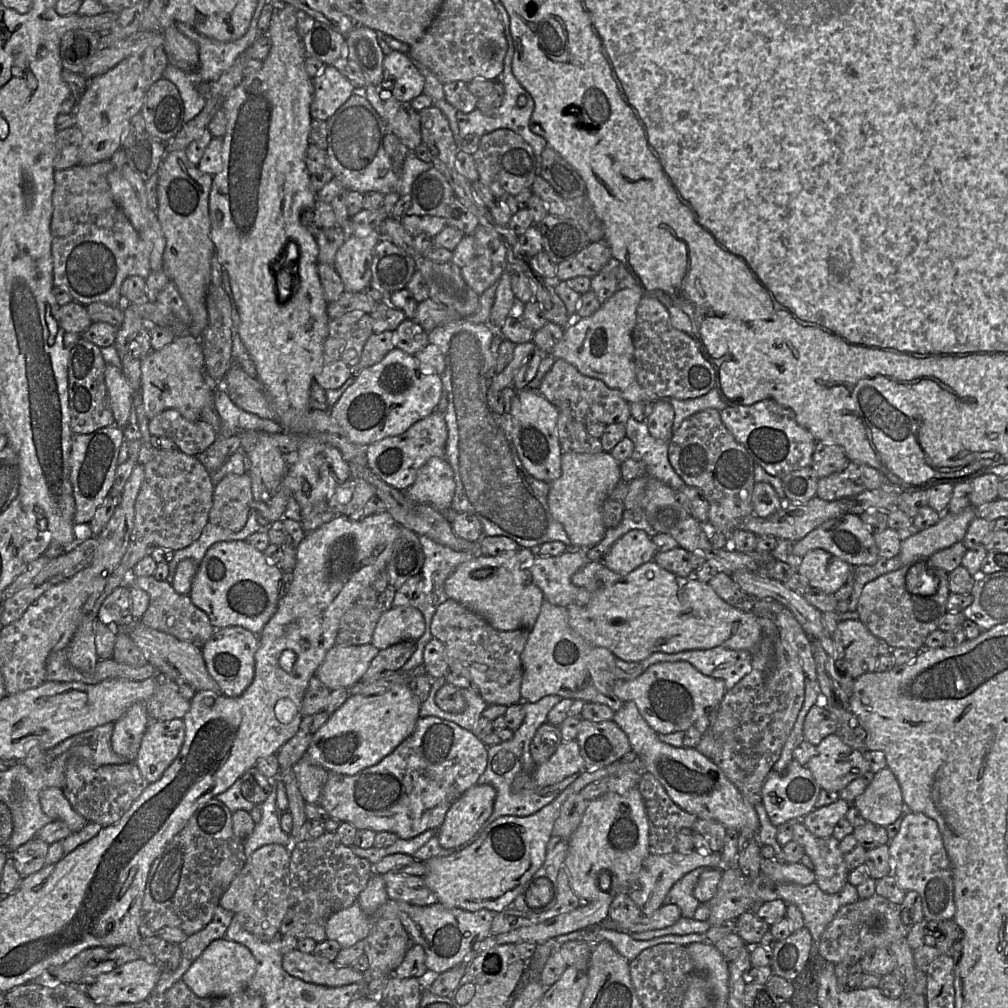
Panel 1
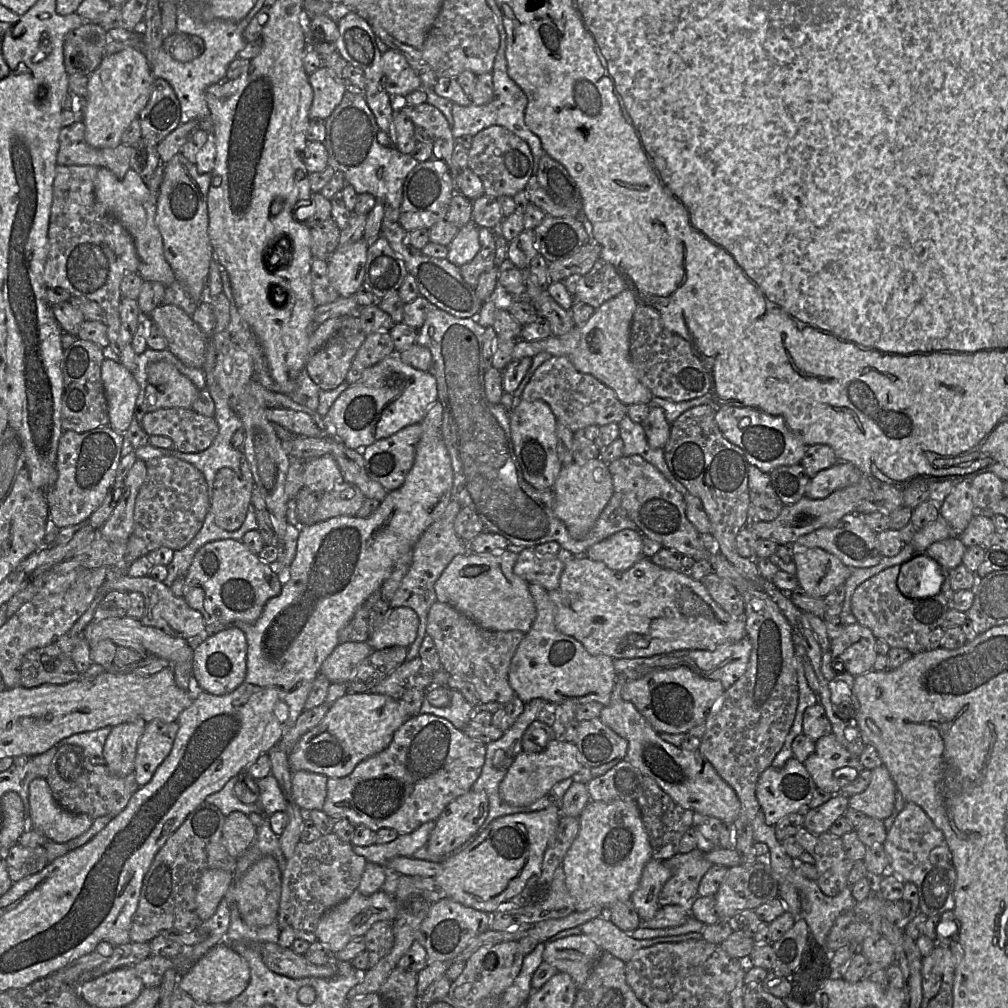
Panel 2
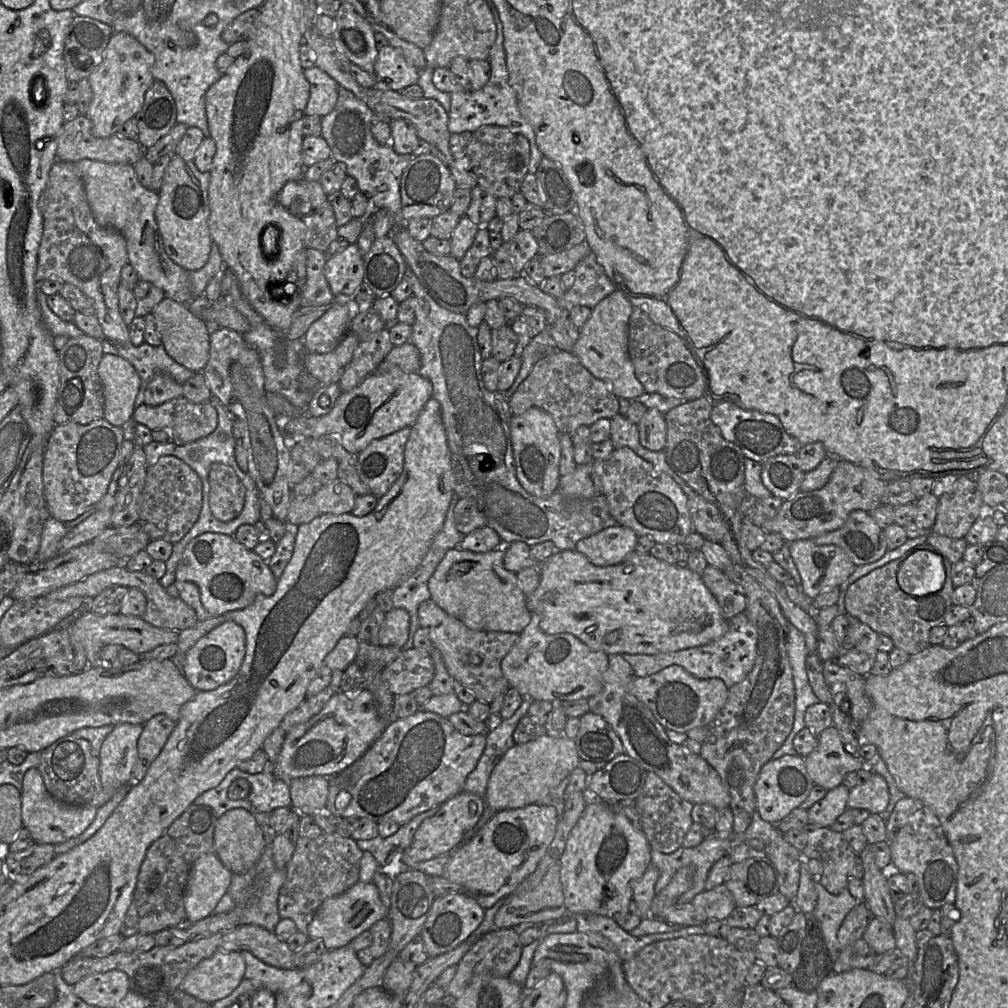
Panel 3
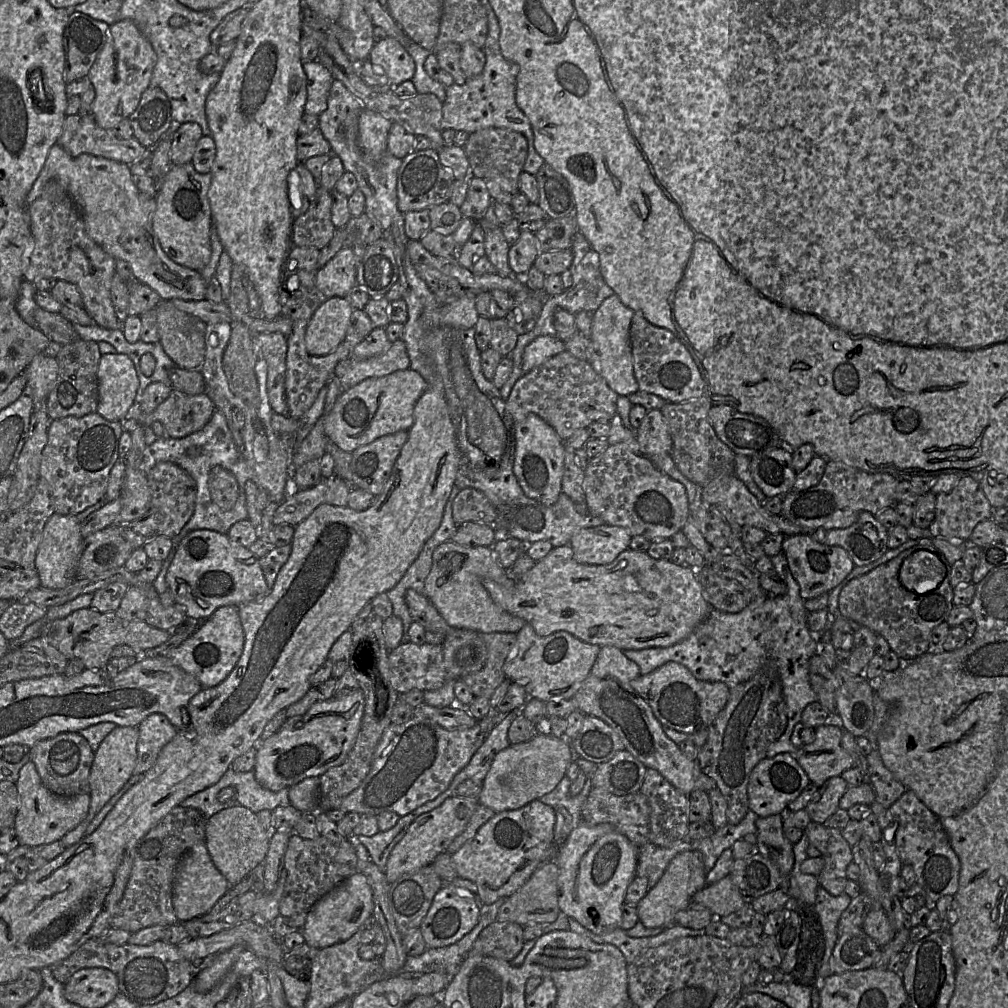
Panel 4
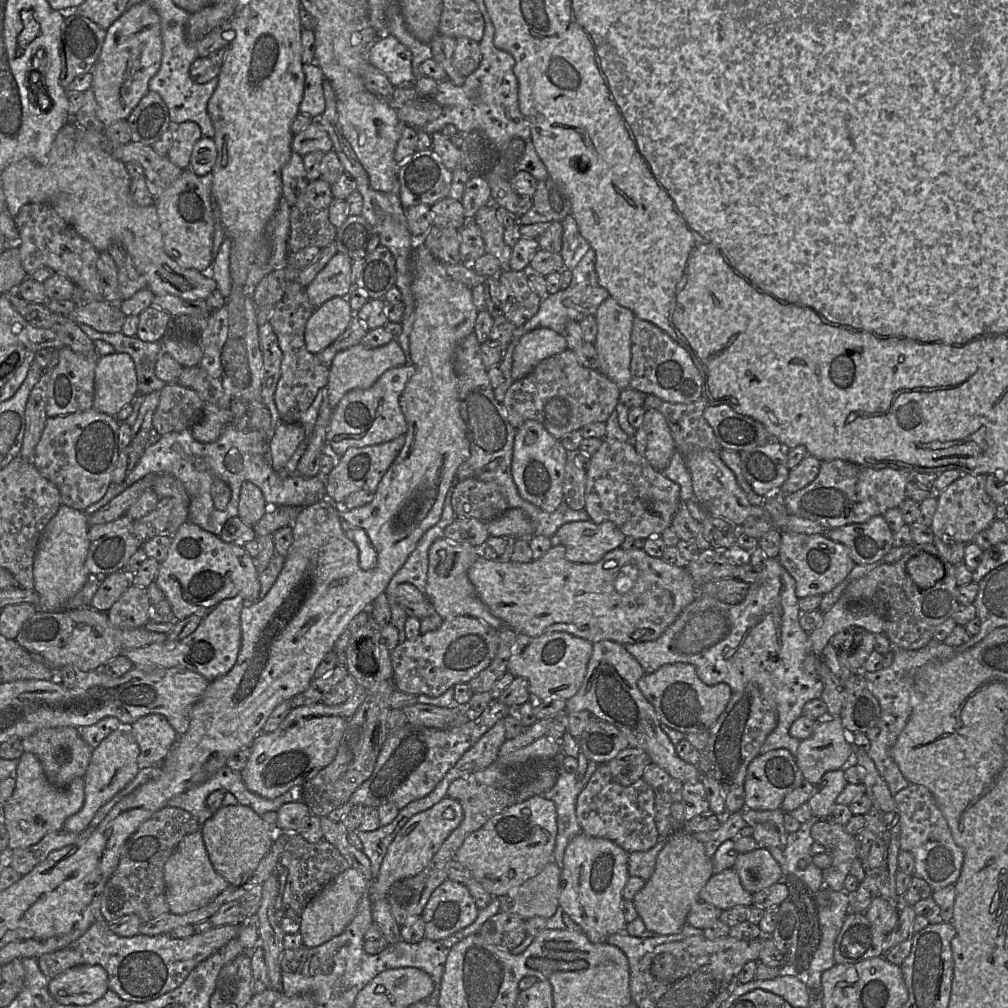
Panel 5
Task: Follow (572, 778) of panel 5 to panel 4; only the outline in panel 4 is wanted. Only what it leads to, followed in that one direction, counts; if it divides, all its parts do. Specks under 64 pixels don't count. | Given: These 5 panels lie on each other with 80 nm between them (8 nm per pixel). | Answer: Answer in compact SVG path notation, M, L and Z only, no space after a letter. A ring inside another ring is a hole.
M565 775L553 791L539 799L555 811L554 843L558 852L573 829L582 822L581 811L589 792L593 788L591 777L587 776L582 791L578 795L572 796L570 794L571 784L572 781Z

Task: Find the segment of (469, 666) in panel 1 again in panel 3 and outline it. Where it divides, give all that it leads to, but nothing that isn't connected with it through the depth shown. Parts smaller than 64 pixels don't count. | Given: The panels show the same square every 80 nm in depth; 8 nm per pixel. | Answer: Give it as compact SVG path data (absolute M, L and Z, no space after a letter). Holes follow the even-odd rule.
M428 599L419 605L418 619L420 626L427 630L433 646L440 651L449 675L469 689L476 700L490 705L499 694L505 694L510 688L507 679L502 673L501 662L518 642L519 634L511 632L472 630L466 627L460 620L447 614L431 599ZM471 655L479 655L482 658L482 662L479 665L471 664L469 661Z

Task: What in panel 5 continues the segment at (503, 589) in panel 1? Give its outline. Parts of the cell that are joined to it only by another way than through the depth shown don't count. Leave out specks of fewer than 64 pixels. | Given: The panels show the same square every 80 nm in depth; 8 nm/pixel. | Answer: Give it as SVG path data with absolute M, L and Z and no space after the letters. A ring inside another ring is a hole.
M445 538L437 539L429 549L426 596L443 620L456 616L471 616L499 631L507 626L490 612L468 577L469 568L479 557L482 557L481 546L451 542Z

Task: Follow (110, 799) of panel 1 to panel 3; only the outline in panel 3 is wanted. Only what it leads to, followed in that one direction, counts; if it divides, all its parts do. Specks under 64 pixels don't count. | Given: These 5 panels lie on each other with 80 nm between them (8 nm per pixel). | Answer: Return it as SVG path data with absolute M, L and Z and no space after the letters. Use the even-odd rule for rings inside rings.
M72 734L43 749L37 769L48 792L55 799L68 805L94 806L98 809L116 793L115 790L103 788L99 775L99 758L92 755L90 743Z

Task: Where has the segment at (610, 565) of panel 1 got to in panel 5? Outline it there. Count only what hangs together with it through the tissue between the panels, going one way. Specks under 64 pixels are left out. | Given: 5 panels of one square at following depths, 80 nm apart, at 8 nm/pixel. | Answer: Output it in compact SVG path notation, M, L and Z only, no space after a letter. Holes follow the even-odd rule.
M576 521L562 525L553 536L553 545L561 544L566 549L566 558L570 562L592 564L601 560L610 551L620 548L626 536L612 522L596 524L592 521Z

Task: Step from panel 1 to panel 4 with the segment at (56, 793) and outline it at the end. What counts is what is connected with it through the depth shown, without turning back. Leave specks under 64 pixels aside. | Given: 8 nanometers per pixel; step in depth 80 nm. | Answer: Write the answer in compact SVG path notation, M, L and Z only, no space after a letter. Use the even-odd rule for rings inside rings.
M33 761L20 769L16 788L19 795L19 808L12 831L20 846L38 846L49 844L78 826L87 816L90 806L90 795L87 793L74 796L58 796L42 783Z

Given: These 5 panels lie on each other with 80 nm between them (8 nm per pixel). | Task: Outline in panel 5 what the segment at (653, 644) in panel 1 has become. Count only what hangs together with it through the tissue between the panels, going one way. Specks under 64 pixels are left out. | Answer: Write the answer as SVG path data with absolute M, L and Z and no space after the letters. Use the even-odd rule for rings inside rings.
M554 544L546 554L528 563L495 562L479 557L468 570L469 580L474 585L480 599L490 612L501 619L504 624L515 631L531 637L539 637L546 633L562 631L583 638L591 643L610 640L622 645L653 641L659 638L665 630L679 617L682 611L691 604L698 595L693 579L685 565L672 565L661 558L651 557L643 549L623 550L616 548L607 553L601 560L592 564L574 563L566 558L566 549L561 544Z

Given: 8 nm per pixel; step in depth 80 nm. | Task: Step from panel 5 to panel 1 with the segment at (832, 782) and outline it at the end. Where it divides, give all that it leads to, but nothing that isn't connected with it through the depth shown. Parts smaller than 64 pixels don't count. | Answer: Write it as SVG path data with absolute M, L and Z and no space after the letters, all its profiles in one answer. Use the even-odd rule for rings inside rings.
M839 798L832 804L812 810L801 822L814 836L826 838L832 835L836 824L846 816L850 806L850 803Z

